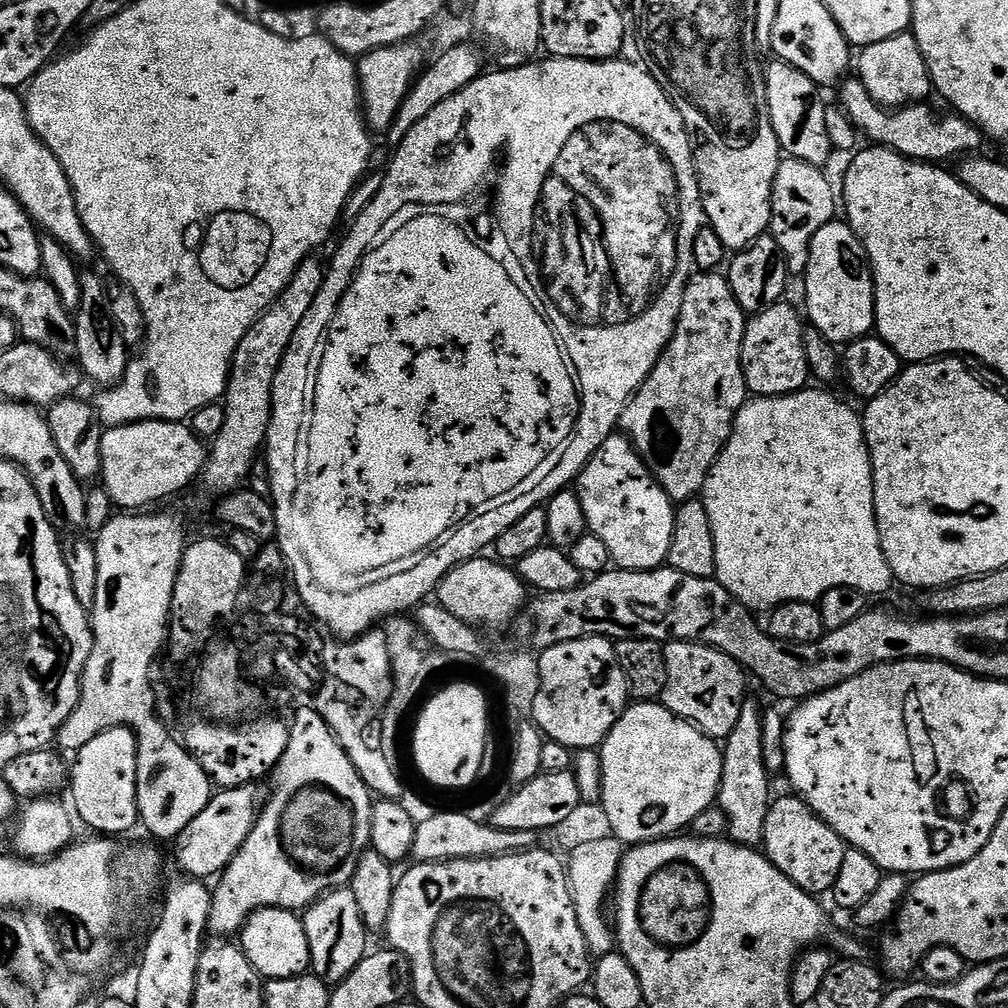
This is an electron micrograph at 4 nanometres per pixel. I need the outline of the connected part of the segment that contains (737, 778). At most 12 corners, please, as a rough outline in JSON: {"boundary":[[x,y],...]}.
{"boundary":[[745,699],[722,744],[718,806],[732,843],[763,845],[774,792],[762,708]]}

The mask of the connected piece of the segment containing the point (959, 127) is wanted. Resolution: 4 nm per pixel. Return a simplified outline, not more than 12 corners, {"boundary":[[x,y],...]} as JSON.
{"boundary":[[858,78],[839,107],[861,137],[921,162],[979,149],[980,129],[927,103],[895,110]]}

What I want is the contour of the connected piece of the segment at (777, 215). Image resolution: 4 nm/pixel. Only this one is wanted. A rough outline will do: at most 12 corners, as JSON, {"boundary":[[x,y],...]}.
{"boundary":[[781,159],[770,235],[788,275],[837,215],[823,167]]}

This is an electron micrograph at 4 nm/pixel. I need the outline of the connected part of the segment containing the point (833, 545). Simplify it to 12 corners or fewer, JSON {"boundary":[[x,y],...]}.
{"boundary":[[749,398],[704,483],[764,614],[894,585],[859,411]]}

